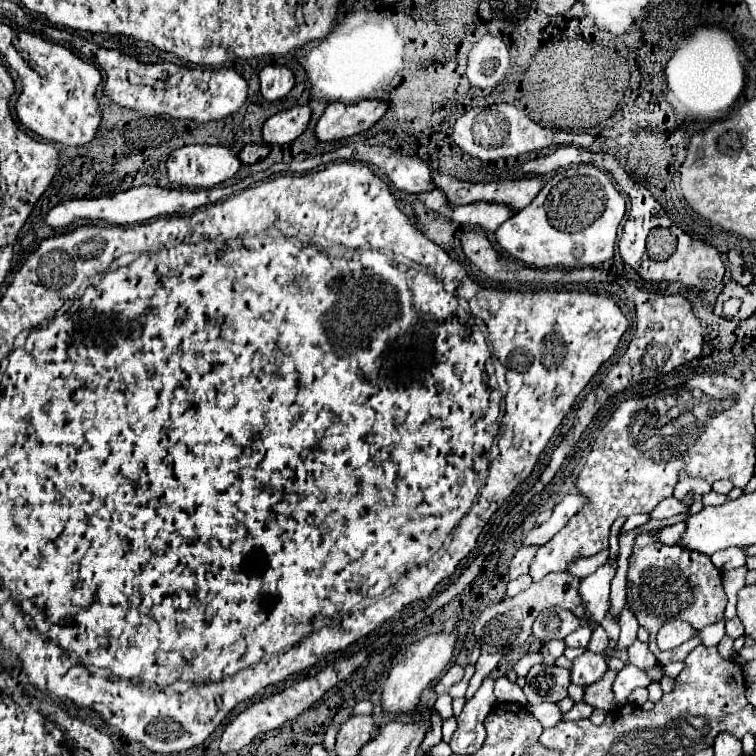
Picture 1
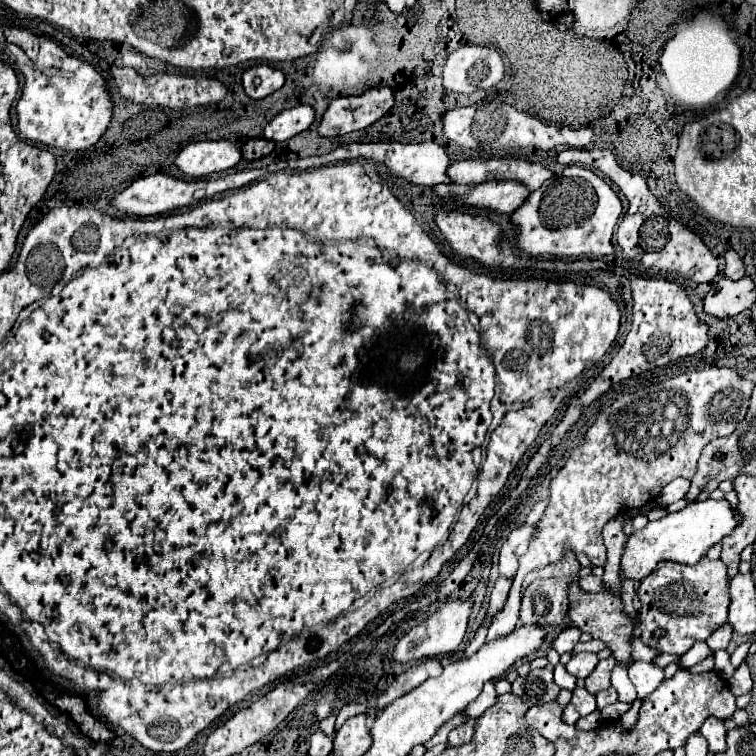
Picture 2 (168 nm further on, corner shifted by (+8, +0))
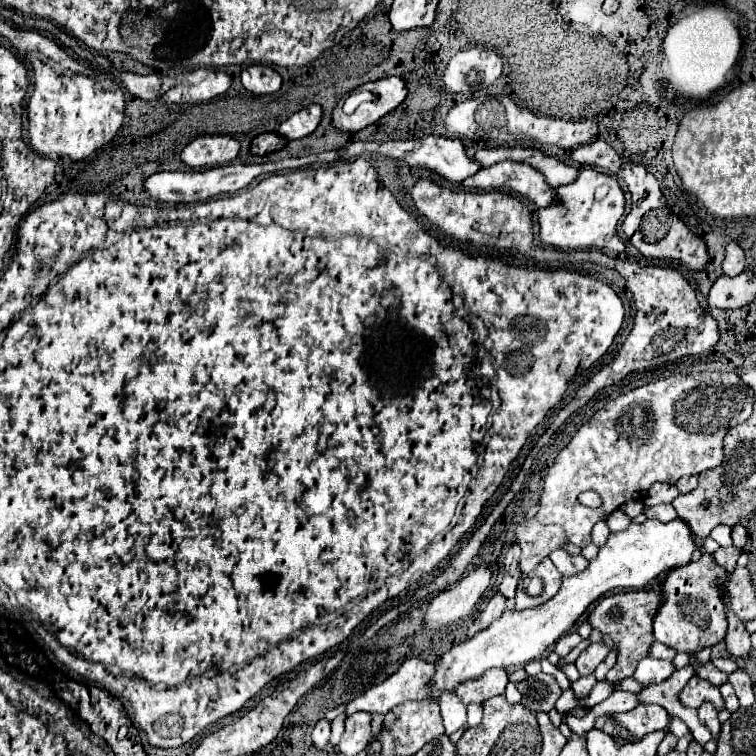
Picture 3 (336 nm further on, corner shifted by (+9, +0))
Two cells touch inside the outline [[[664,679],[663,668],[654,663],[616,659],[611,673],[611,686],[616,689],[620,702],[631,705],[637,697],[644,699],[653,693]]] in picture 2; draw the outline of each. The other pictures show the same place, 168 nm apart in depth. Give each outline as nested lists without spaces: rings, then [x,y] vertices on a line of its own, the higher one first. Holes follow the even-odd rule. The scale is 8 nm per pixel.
[[[616,659],[611,673],[611,686],[616,689],[620,702],[631,705],[636,700],[637,693],[635,693],[635,686],[630,681],[630,677],[628,677],[629,665],[629,661],[624,662]]]
[[[630,661],[628,677],[635,686],[635,693],[640,699],[644,699],[648,694],[661,686],[665,679],[663,668],[654,663],[644,661]]]

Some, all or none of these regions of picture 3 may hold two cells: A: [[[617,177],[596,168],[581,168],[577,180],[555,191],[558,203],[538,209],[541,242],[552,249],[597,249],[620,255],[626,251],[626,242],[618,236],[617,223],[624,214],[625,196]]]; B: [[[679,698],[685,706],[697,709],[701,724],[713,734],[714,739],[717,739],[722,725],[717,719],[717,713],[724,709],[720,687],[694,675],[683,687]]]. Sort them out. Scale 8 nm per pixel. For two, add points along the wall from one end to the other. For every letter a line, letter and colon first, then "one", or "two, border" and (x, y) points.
A: one
B: two, border (697, 709), (707, 700), (716, 707), (717, 711)

